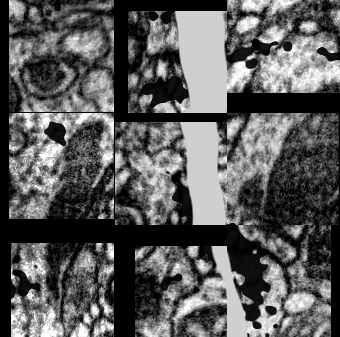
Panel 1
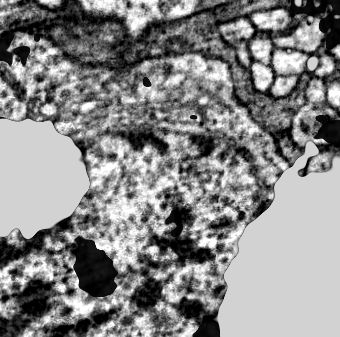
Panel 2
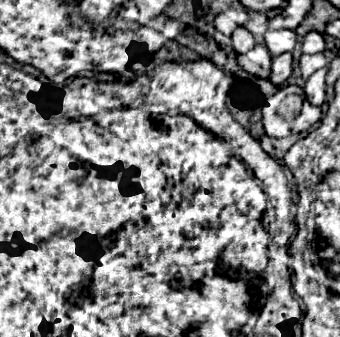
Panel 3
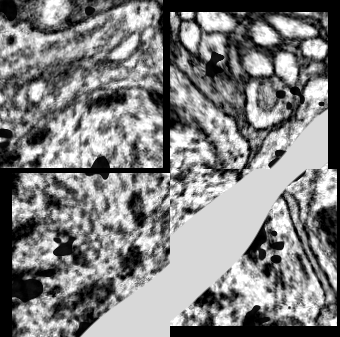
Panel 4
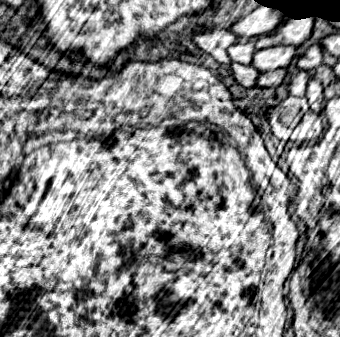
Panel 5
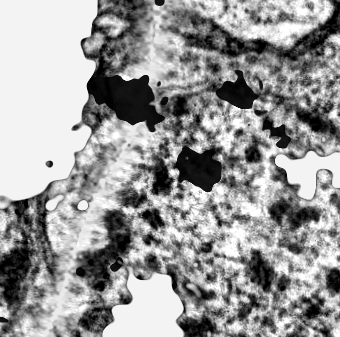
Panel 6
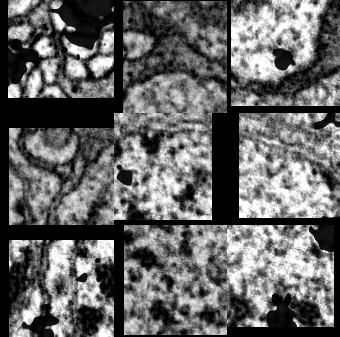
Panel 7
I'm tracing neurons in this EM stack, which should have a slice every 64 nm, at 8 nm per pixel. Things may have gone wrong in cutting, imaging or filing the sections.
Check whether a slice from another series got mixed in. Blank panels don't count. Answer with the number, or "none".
1

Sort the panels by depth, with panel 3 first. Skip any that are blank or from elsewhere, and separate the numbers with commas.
3, 6, 7, 5, 2, 4

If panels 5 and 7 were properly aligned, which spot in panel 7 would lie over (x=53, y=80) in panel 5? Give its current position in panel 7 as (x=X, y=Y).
(x=294, y=96)

